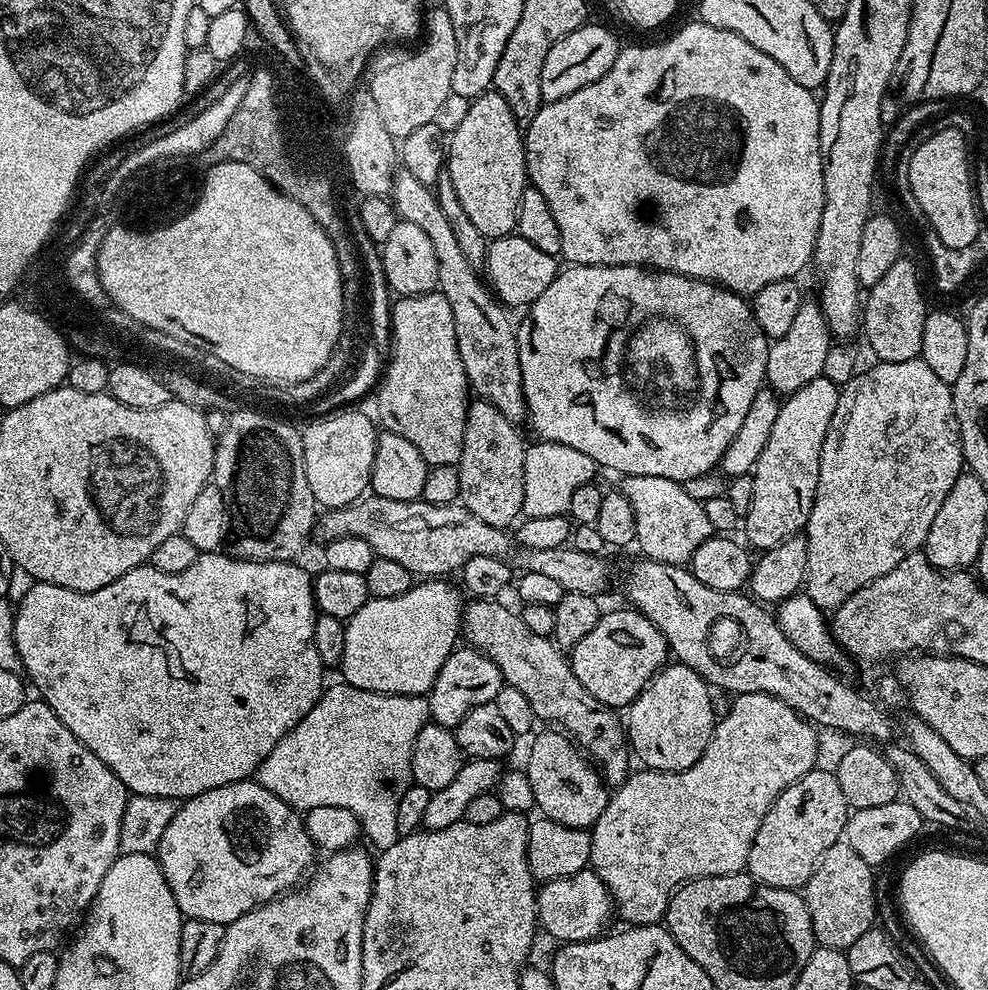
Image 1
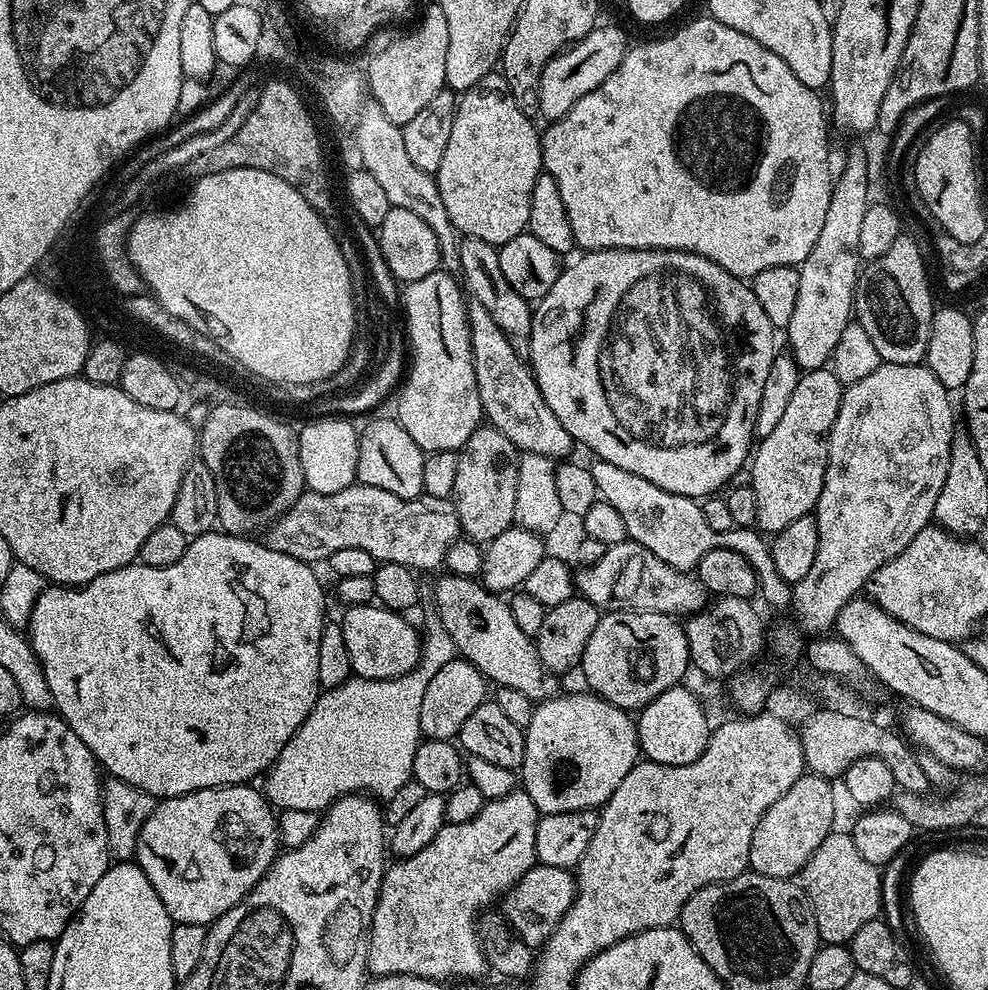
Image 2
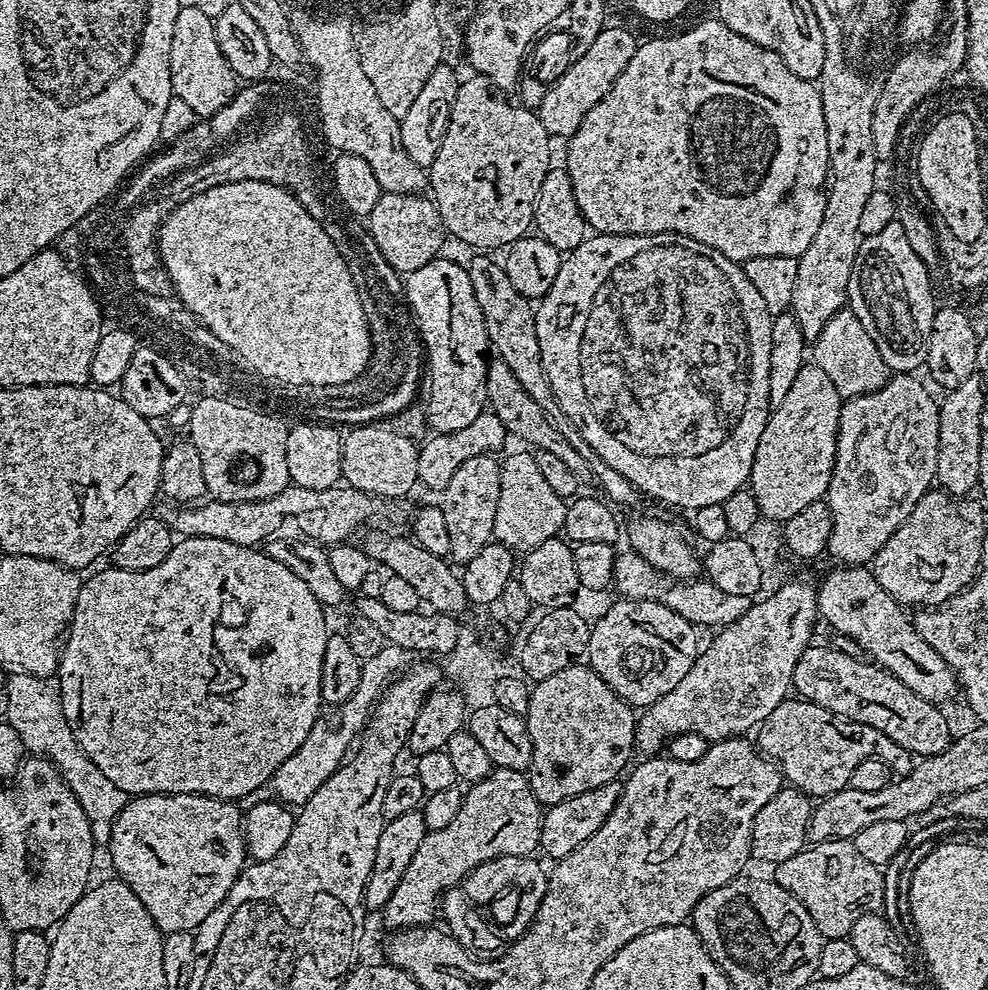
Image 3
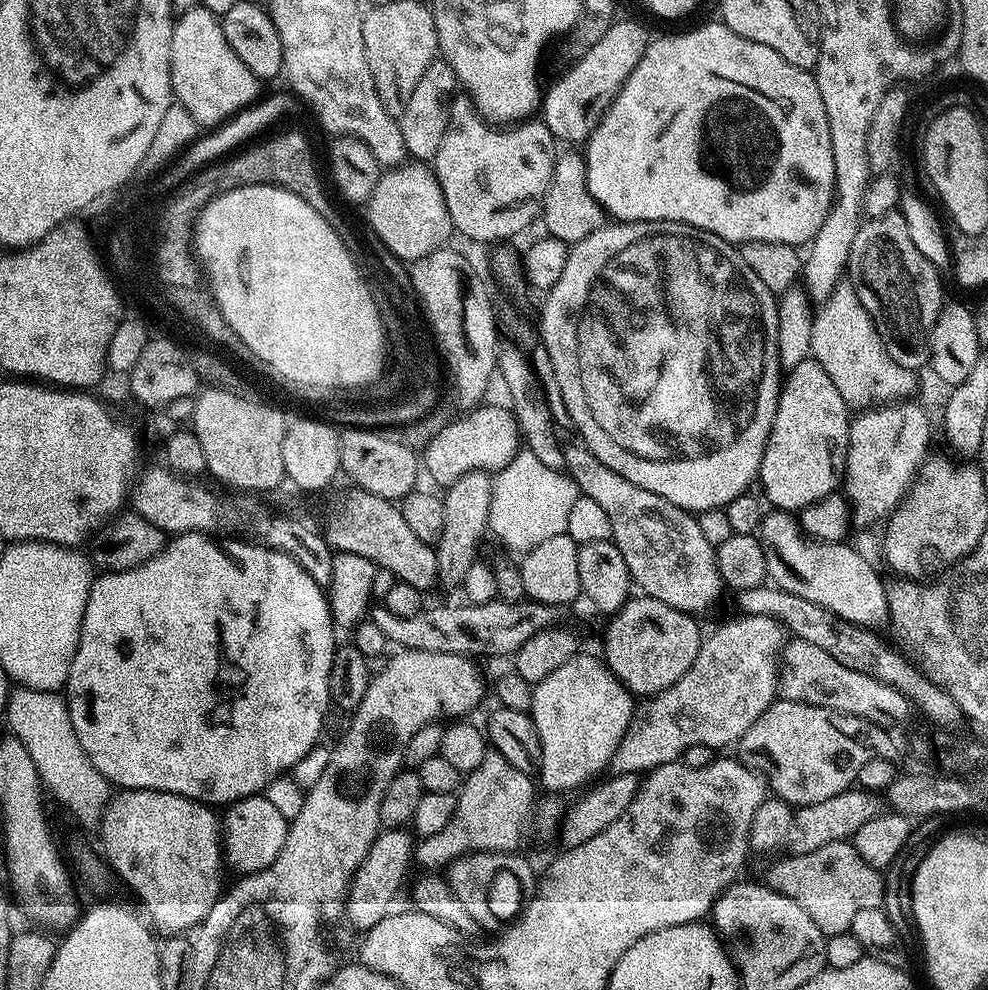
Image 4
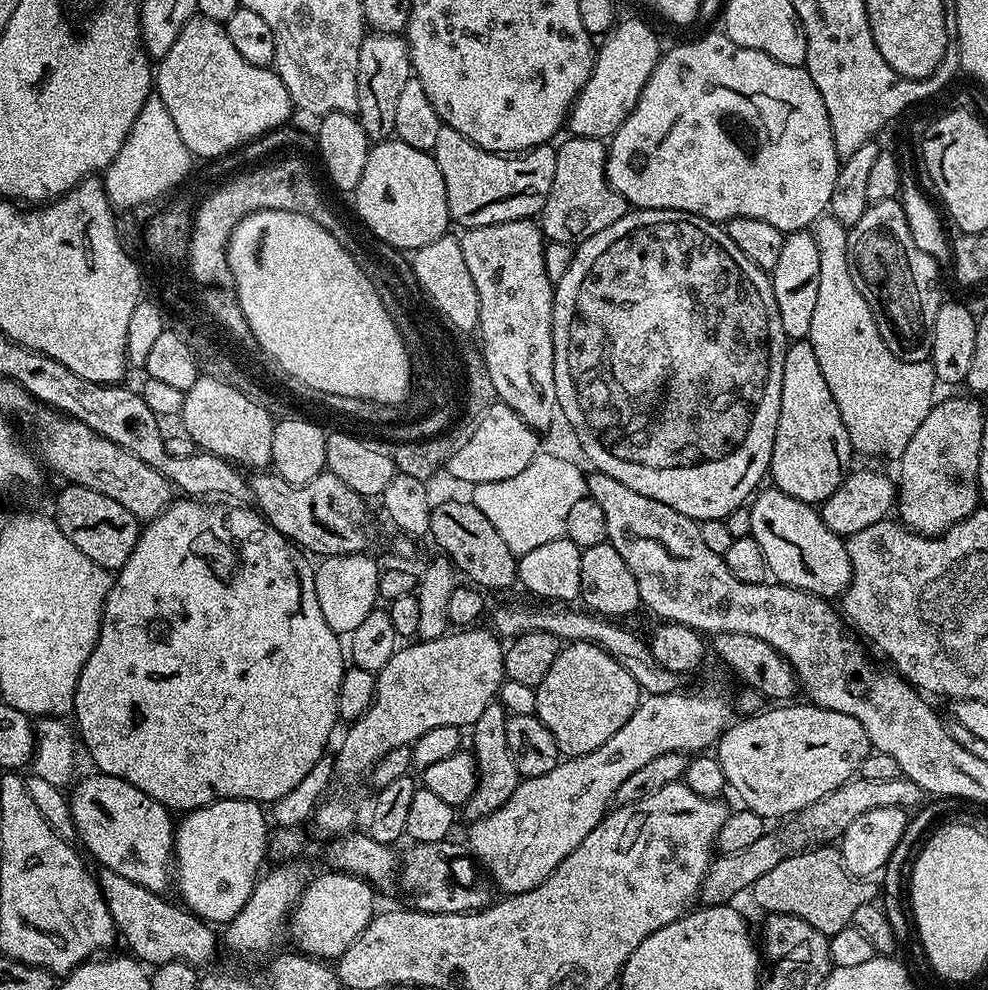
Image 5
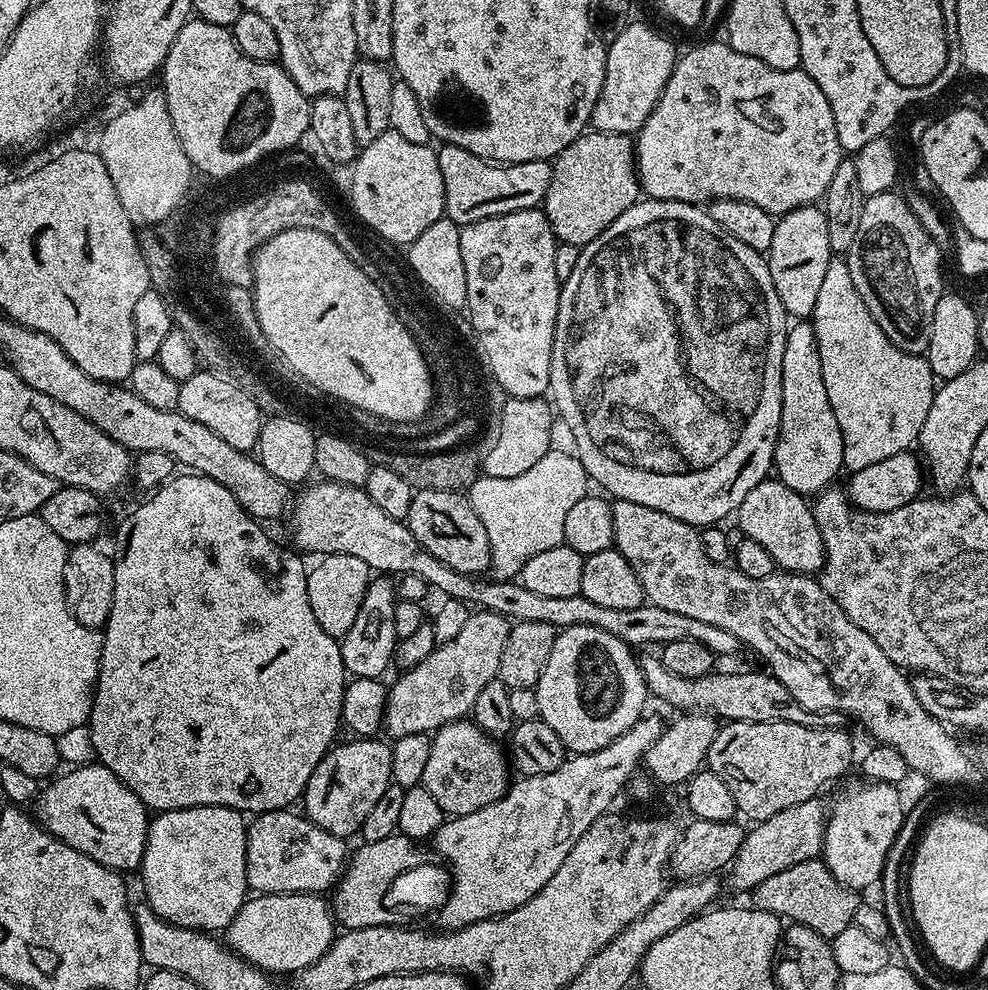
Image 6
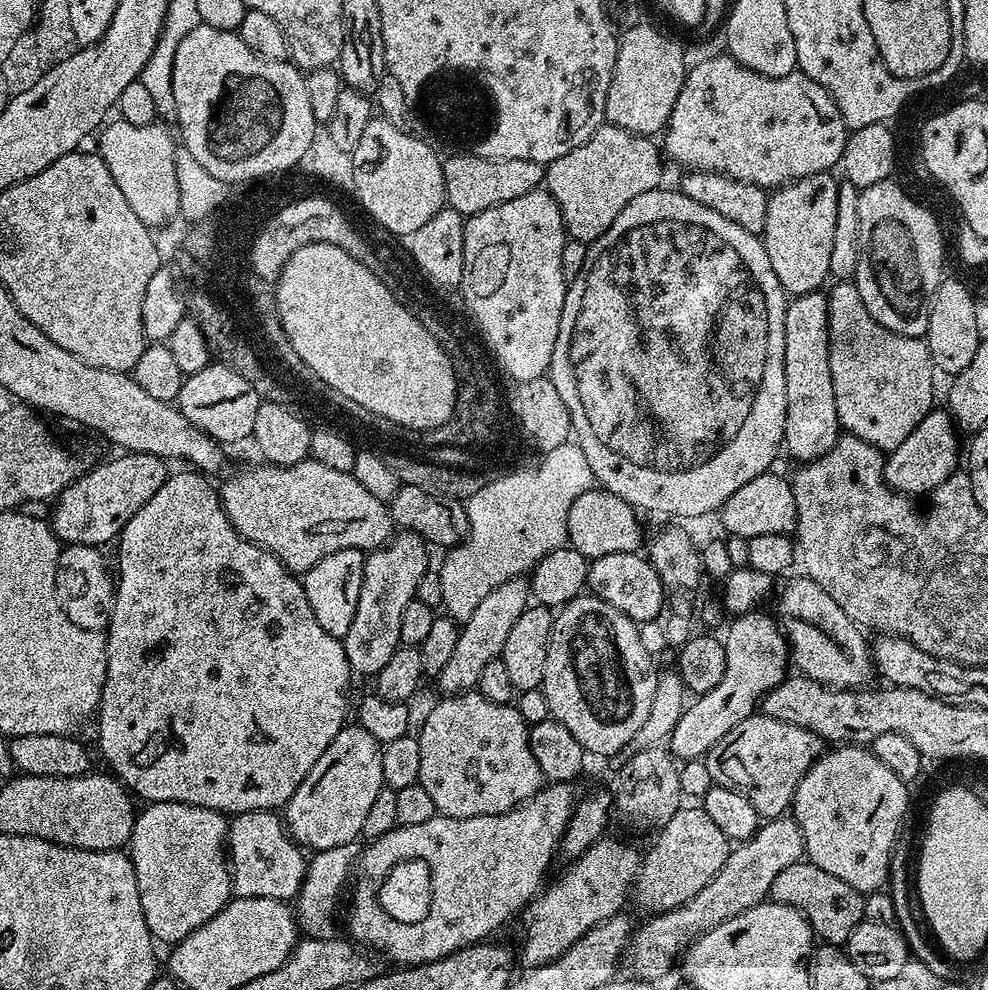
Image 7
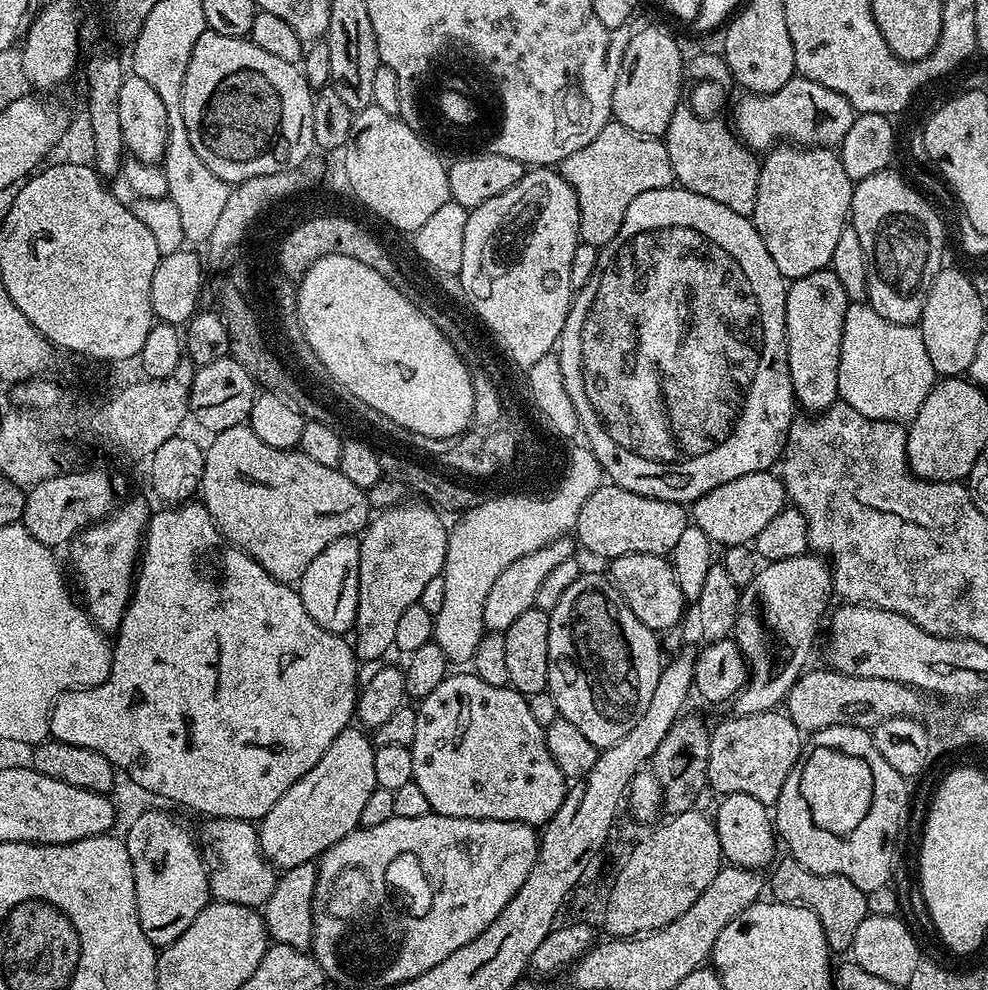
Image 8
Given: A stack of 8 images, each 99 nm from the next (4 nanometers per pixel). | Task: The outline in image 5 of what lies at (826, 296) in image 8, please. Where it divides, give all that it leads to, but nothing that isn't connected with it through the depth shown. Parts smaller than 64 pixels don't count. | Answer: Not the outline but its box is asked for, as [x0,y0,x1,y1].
[771,340,854,506]

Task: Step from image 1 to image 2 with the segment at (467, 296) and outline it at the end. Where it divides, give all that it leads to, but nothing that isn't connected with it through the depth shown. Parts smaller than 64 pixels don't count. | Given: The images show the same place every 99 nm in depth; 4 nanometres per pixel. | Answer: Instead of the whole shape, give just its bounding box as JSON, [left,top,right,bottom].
[358,106,574,458]

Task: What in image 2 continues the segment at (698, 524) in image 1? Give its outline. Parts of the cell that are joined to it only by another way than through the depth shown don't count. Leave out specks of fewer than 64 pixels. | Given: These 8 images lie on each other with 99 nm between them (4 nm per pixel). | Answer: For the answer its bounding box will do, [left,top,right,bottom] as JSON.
[588,459,721,573]

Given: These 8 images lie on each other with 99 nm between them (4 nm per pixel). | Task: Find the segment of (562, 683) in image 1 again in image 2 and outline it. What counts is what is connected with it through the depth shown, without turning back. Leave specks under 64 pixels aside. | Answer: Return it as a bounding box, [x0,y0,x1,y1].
[436,574,557,702]

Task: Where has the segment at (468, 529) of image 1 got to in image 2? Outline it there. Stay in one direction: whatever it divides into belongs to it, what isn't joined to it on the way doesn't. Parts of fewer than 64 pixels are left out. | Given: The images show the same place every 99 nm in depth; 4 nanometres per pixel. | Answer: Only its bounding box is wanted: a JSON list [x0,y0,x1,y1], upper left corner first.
[267,482,462,570]

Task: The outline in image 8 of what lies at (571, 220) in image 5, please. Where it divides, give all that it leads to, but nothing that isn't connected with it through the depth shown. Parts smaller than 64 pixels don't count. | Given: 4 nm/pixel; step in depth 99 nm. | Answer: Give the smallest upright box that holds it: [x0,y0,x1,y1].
[558,122,674,250]

